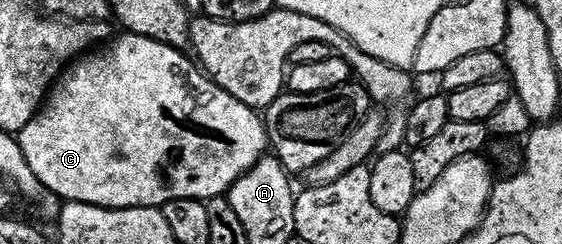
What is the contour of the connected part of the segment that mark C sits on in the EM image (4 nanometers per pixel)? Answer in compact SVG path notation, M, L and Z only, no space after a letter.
M127 33L121 34L121 36L121 39L113 38L103 49L93 50L91 53L77 58L56 80L44 101L44 106L19 131L18 142L25 155L26 164L30 165L30 169L33 170L43 190L51 193L60 201L85 203L86 205L106 207L110 210L126 210L128 207L163 208L164 204L179 199L207 201L227 196L228 190L259 159L265 158L266 152L269 150L268 129L264 125L263 118L251 107L242 105L242 101L230 97L230 93L222 90L217 83L212 82L183 50L159 43L150 37L138 37Z

